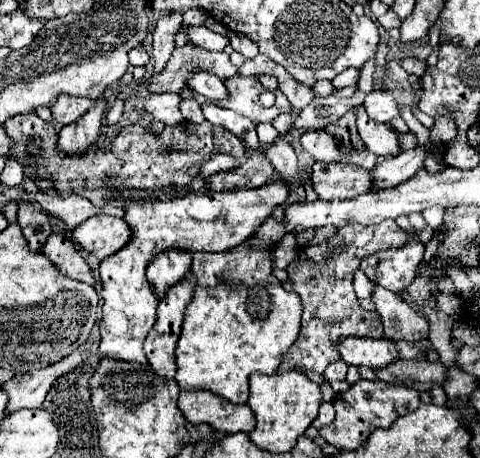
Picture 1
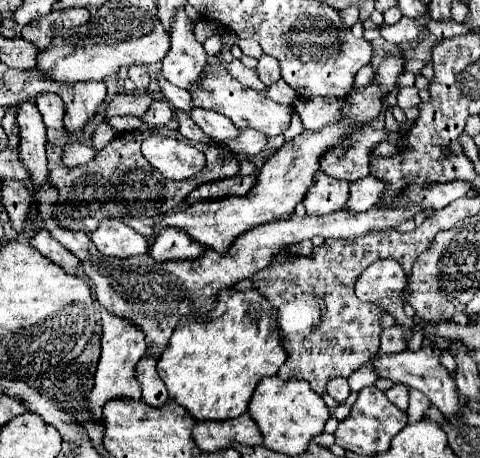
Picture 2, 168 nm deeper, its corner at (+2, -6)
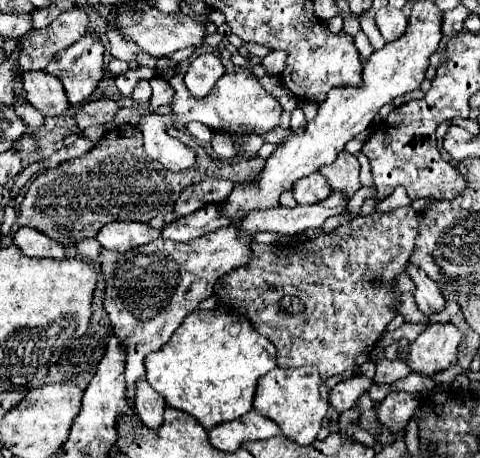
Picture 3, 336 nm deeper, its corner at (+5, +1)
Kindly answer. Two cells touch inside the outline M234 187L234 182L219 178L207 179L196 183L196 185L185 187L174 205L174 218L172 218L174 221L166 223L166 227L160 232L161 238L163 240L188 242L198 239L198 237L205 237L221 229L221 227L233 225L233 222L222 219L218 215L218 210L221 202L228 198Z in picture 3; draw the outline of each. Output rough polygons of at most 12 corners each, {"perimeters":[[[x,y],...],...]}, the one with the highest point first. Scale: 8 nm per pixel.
{"perimeters":[[[207,179],[185,187],[174,217],[221,206],[235,183]],[[209,205],[174,217],[163,240],[188,242],[233,225]]]}

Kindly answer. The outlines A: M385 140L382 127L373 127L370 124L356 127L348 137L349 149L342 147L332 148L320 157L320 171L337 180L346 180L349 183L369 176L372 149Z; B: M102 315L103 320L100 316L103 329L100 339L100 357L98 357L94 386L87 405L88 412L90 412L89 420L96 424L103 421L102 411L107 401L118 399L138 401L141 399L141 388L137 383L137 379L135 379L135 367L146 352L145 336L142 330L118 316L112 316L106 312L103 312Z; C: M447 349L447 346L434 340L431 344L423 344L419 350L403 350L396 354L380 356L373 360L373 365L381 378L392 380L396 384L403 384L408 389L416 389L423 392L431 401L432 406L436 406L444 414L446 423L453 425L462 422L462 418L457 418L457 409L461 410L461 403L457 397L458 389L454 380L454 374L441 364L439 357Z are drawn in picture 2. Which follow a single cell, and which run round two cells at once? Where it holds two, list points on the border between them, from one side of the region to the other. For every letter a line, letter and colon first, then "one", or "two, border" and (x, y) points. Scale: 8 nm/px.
A: one
B: one
C: one

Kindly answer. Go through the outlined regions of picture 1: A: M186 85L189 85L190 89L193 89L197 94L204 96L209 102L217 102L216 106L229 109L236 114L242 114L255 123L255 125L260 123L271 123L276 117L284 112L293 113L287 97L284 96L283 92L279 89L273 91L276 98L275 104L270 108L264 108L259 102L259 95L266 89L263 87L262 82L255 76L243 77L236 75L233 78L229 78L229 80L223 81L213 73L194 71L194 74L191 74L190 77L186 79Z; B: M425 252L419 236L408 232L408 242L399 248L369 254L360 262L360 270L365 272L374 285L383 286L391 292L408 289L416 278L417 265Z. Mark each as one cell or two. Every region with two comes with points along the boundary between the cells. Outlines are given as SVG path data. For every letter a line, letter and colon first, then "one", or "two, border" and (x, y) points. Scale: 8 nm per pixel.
A: two, border (224, 81), (229, 97), (216, 101)
B: one

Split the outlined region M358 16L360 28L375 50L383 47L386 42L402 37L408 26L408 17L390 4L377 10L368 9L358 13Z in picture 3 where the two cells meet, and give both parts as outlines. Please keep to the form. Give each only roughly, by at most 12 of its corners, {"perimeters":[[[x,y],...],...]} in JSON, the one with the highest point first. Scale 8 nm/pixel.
{"perimeters":[[[391,7],[377,9],[375,23],[390,42],[404,35],[408,17]],[[376,9],[358,13],[360,28],[375,50],[387,42],[375,23]]]}

